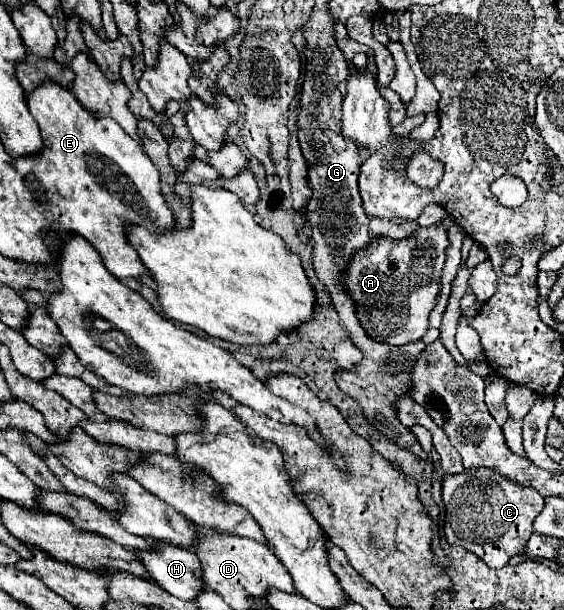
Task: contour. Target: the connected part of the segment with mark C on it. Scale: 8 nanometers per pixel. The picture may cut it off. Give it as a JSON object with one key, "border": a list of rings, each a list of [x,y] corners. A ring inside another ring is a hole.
{"border":[[[478,469],[478,471],[462,471],[458,475],[446,475],[442,483],[442,499],[446,505],[444,515],[444,533],[448,543],[456,543],[472,553],[476,553],[488,567],[504,567],[510,557],[524,553],[526,541],[532,535],[532,521],[544,509],[544,499],[532,487],[524,487],[518,483],[508,481],[506,477],[494,473],[492,469]]]}

